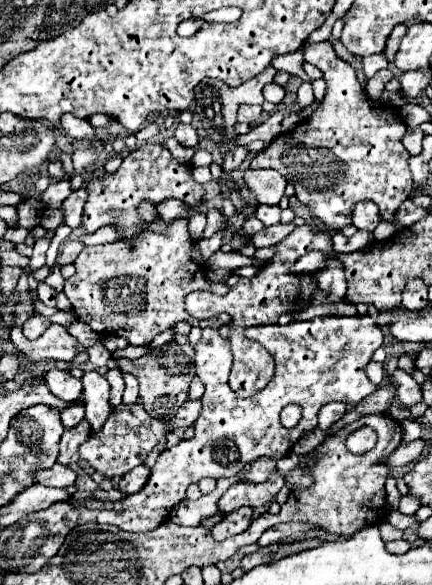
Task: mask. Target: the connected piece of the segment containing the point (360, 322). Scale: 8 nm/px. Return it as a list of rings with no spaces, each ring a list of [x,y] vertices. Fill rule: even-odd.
[[[321,316],[309,322],[289,322],[287,326],[253,326],[247,328],[245,334],[259,340],[273,354],[275,376],[271,382],[263,392],[257,392],[251,398],[239,398],[227,384],[233,364],[229,340],[221,338],[213,328],[205,328],[201,340],[195,344],[195,368],[205,384],[201,418],[195,422],[195,438],[183,440],[163,452],[151,468],[147,486],[123,500],[125,512],[111,514],[111,510],[101,510],[97,514],[99,524],[115,524],[129,532],[153,530],[169,518],[175,504],[185,500],[189,484],[199,482],[201,478],[231,478],[243,470],[245,464],[255,462],[261,456],[273,460],[283,458],[303,432],[317,426],[317,412],[323,404],[339,400],[355,406],[359,398],[367,398],[367,394],[377,390],[363,370],[373,352],[383,344],[383,332],[371,316]],[[291,402],[303,408],[303,418],[299,426],[285,428],[279,422],[279,412]]]

